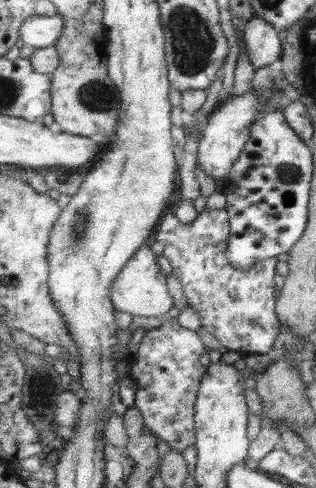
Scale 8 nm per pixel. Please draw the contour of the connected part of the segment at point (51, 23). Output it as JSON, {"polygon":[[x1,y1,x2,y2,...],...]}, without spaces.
{"polygon":[[34,16,24,21,21,37,25,44,33,48,53,46,61,38,65,26,65,18,56,16]]}

